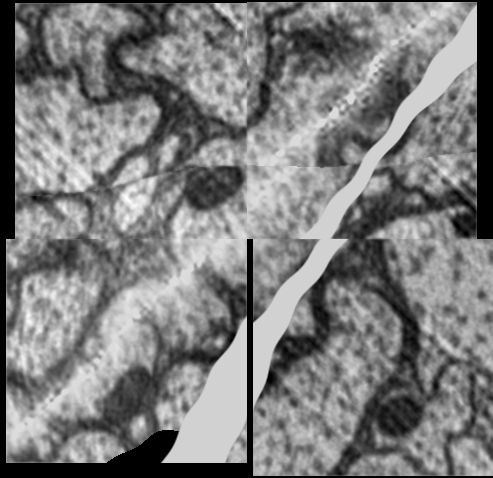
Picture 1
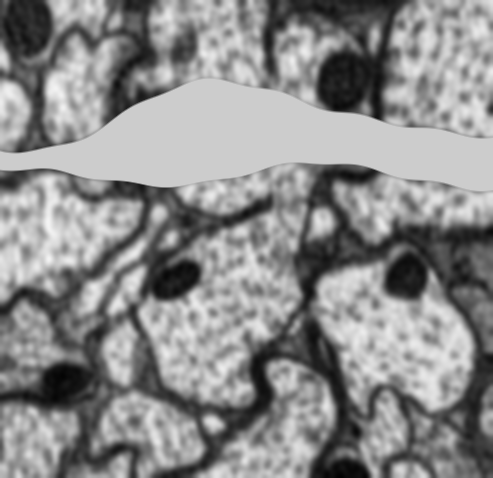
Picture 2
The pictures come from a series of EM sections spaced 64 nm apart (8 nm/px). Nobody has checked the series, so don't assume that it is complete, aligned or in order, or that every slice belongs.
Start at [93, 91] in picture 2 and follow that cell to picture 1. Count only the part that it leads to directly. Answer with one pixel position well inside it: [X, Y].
[74, 32]

